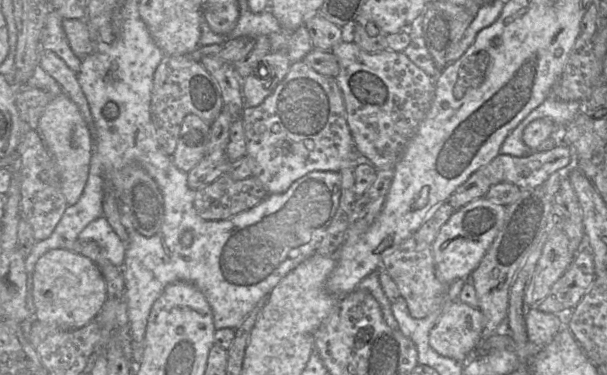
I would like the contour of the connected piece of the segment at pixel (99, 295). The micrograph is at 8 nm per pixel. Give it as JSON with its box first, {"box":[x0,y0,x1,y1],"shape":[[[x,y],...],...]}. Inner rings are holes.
{"box":[32,248,106,330],"shape":[[[58,248],[42,255],[32,273],[34,318],[61,330],[72,330],[86,325],[100,311],[106,299],[103,276],[89,258],[73,251]]]}

